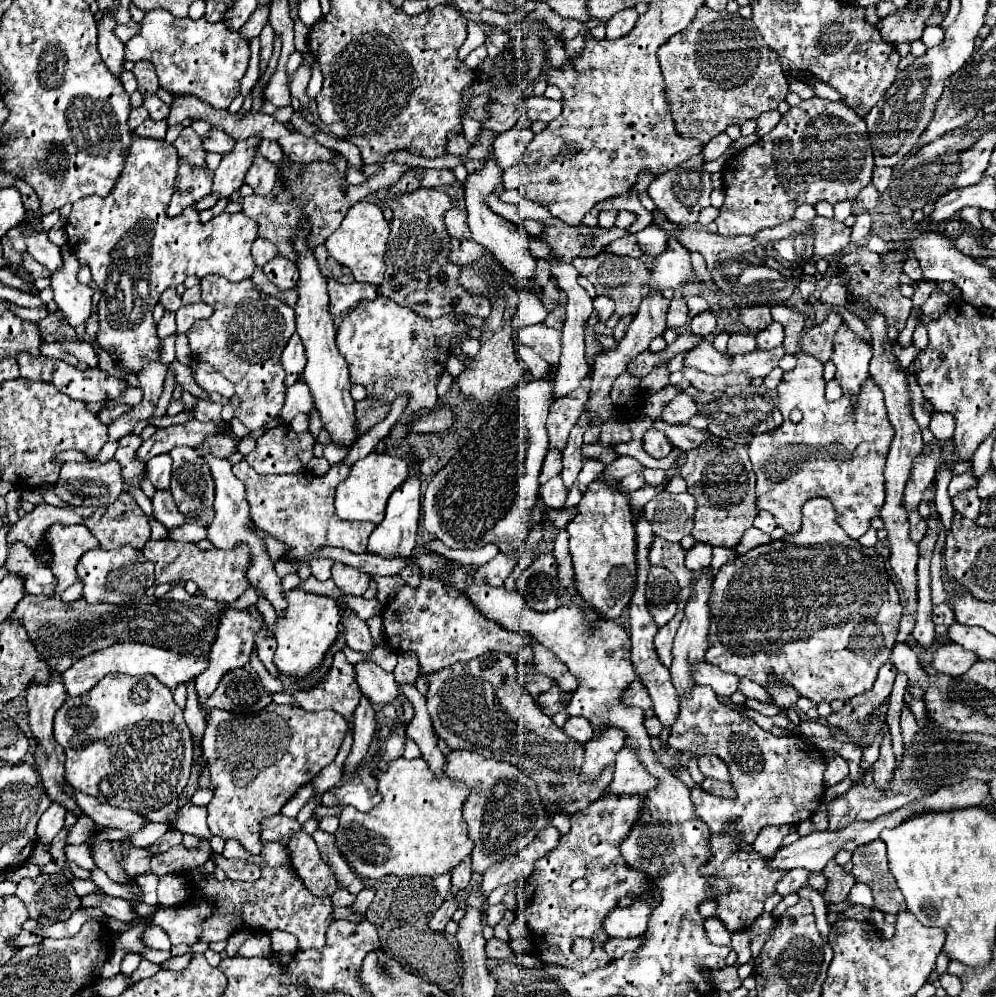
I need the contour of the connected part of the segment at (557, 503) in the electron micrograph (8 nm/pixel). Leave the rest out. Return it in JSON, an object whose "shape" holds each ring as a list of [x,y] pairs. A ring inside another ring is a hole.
{"shape":[[[553,477],[545,485],[539,485],[539,497],[545,505],[549,505],[553,509],[561,509],[567,499],[567,491],[563,487],[561,477]]]}

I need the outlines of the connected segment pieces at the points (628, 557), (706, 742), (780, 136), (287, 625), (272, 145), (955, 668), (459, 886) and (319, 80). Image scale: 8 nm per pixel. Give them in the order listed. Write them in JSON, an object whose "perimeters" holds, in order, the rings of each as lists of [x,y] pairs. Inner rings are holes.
{"perimeters":[[[[593,481],[587,493],[583,493],[579,515],[567,525],[567,533],[581,599],[605,619],[619,617],[629,605],[637,581],[635,523],[629,507],[629,495],[619,493],[615,481]]],[[[695,685],[691,695],[681,699],[679,715],[671,727],[667,743],[677,751],[691,751],[697,755],[713,753],[727,763],[737,799],[711,795],[699,785],[690,793],[697,815],[709,825],[713,833],[723,829],[727,823],[737,821],[737,829],[743,833],[741,843],[751,843],[765,825],[801,823],[811,819],[821,803],[825,789],[825,759],[821,751],[801,735],[773,737],[753,719],[729,709],[729,705],[719,701],[709,687]]],[[[819,97],[801,101],[797,107],[791,107],[777,127],[760,140],[734,154],[723,171],[725,203],[721,215],[715,219],[719,235],[753,235],[761,229],[781,225],[793,217],[793,211],[799,205],[815,205],[819,201],[835,205],[837,201],[853,201],[859,191],[871,183],[875,165],[867,125],[865,119],[845,103],[833,103]]],[[[293,589],[287,593],[287,611],[283,617],[277,619],[275,627],[275,639],[279,643],[275,653],[275,665],[279,671],[293,679],[305,679],[309,673],[321,667],[325,653],[331,649],[331,645],[337,641],[341,633],[341,609],[335,607],[335,599],[311,595],[303,589]]],[[[261,141],[261,145],[259,145],[259,153],[261,153],[261,157],[265,157],[267,161],[271,161],[271,163],[279,163],[281,159],[283,159],[283,153],[281,153],[281,147],[279,147],[279,143],[275,143],[275,141]]],[[[949,643],[949,645],[937,645],[933,651],[933,665],[935,671],[945,675],[963,675],[971,669],[971,665],[977,661],[977,653],[965,651],[961,645]]],[[[463,859],[461,865],[457,865],[453,871],[451,871],[451,891],[455,897],[459,897],[467,885],[471,881],[471,859]]],[[[317,59],[313,61],[313,65],[311,65],[311,71],[313,71],[313,77],[311,77],[311,81],[309,81],[307,95],[309,95],[309,97],[317,97],[317,93],[321,91],[321,85],[323,85],[323,75],[321,75],[321,67],[319,67]]]]}

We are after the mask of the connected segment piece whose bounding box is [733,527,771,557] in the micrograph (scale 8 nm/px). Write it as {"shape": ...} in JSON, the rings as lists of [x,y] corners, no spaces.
{"shape":[[[749,527],[749,529],[743,533],[743,539],[739,541],[739,545],[737,545],[733,551],[735,551],[737,557],[739,557],[739,555],[745,555],[749,549],[759,547],[759,545],[763,545],[763,543],[771,543],[771,535],[763,533],[763,531],[757,529],[757,527]]]}

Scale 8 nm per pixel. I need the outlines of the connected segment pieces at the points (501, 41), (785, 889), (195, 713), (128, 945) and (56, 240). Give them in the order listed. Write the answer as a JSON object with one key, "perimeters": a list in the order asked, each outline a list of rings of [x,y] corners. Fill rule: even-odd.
{"perimeters":[[[[495,31],[495,33],[489,33],[487,39],[485,39],[485,47],[487,47],[487,57],[495,57],[503,47],[505,43],[509,43],[509,35],[503,33],[503,31]]],[[[791,869],[779,883],[777,883],[777,893],[779,895],[789,895],[789,893],[797,893],[801,887],[807,885],[809,879],[809,871],[807,869]]],[[[189,683],[187,689],[189,689],[189,697],[187,697],[187,707],[185,707],[185,723],[187,723],[189,731],[191,731],[193,745],[201,749],[201,741],[203,741],[203,733],[205,733],[205,719],[203,719],[203,713],[201,713],[199,699],[197,699],[193,683]]],[[[137,923],[135,927],[131,927],[129,931],[125,931],[125,933],[121,933],[117,939],[115,939],[115,947],[117,949],[129,949],[129,951],[135,951],[135,953],[139,953],[145,945],[143,945],[143,941],[141,941],[141,933],[145,931],[145,923]]],[[[63,221],[56,223],[47,233],[50,241],[59,247],[68,241],[66,224]]]]}

